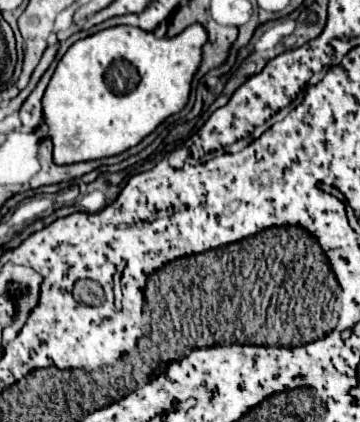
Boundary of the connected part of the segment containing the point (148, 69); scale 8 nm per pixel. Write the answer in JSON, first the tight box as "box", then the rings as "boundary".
{"box":[42,26,206,166],"boundary":[[[116,26],[72,44],[58,62],[42,98],[44,124],[48,126],[48,138],[54,144],[54,164],[66,166],[122,154],[142,142],[142,138],[154,132],[168,116],[180,112],[188,102],[190,84],[198,70],[198,62],[202,60],[204,44],[206,30],[202,30],[202,26],[190,26],[190,30],[184,30],[174,38],[156,38],[134,26]]]}

